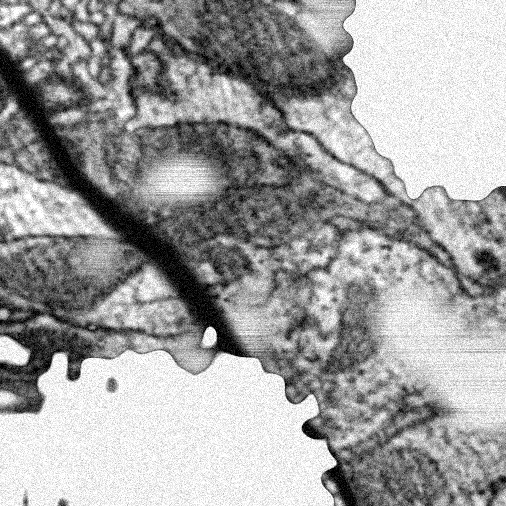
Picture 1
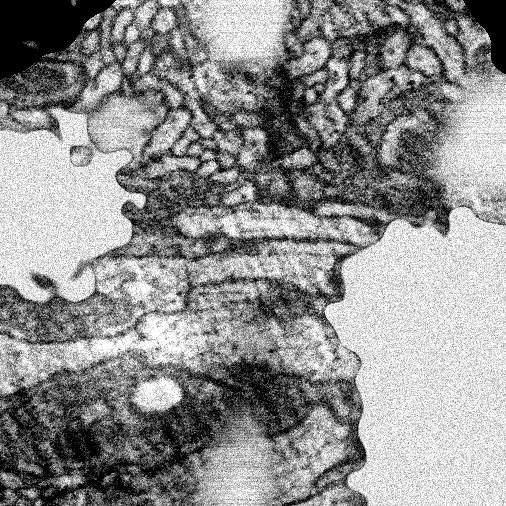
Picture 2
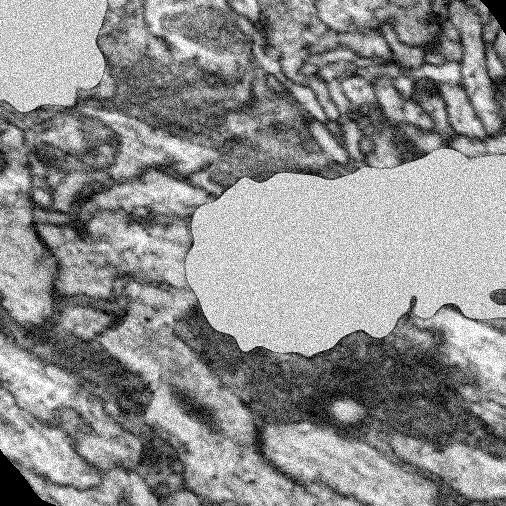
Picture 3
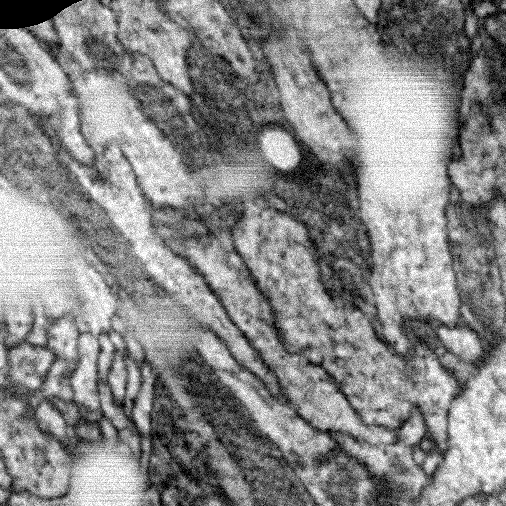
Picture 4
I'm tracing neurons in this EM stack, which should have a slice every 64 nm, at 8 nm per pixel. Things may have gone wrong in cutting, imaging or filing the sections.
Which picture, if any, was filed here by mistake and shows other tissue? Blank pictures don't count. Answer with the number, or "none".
none

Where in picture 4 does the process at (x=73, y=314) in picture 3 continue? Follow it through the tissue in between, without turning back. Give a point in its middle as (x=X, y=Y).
(x=460, y=339)

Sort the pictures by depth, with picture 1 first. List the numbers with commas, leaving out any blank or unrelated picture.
1, 2, 4, 3

